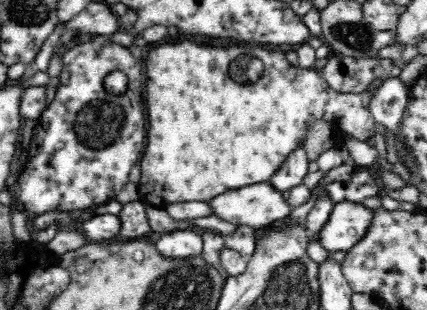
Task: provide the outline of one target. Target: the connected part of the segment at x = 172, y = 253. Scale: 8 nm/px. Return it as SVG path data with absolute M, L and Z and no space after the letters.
M194 228L162 233L153 241L158 252L165 258L194 258L203 252L201 231Z

